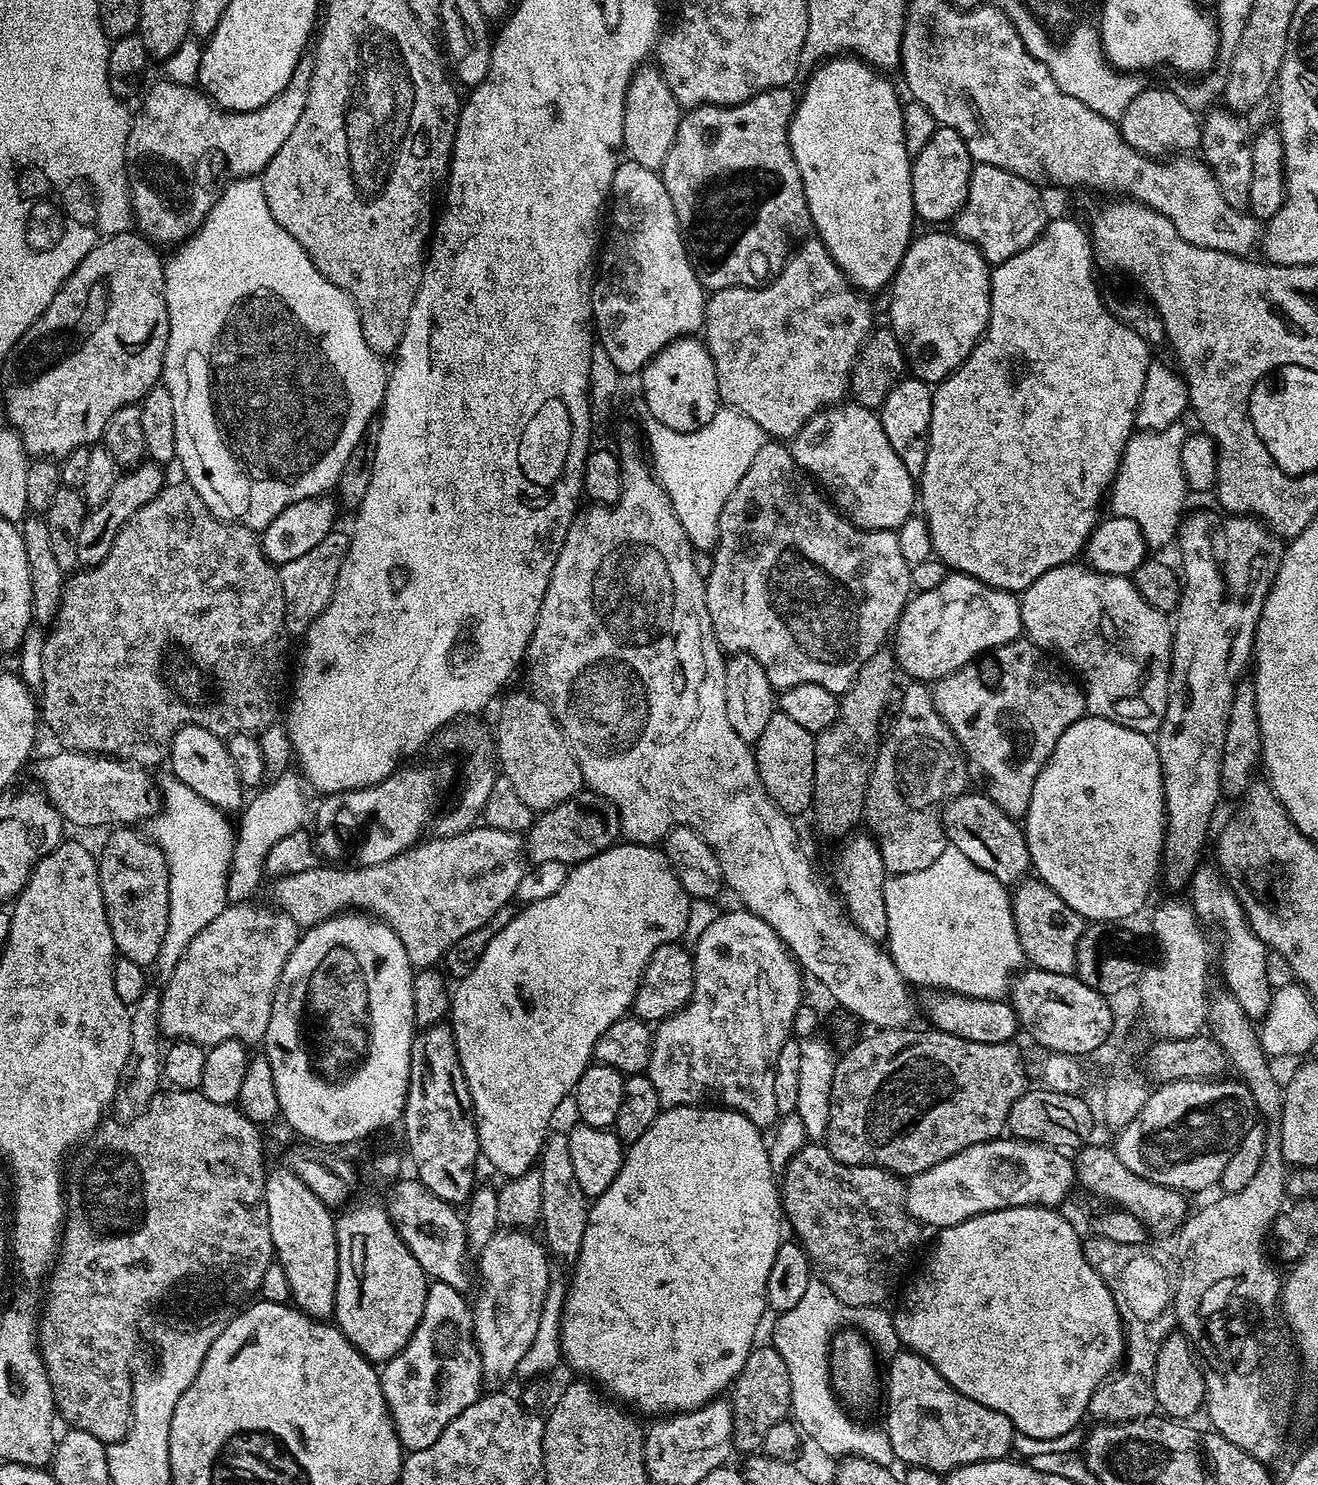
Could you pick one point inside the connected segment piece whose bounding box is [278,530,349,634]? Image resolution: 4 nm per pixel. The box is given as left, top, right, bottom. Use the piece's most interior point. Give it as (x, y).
(308, 582)

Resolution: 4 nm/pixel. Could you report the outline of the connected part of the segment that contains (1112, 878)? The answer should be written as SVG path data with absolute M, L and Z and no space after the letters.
M1085 714L1078 722L1074 722L1058 738L1058 746L1054 746L1054 754L1042 766L1042 774L1034 782L1034 790L1030 794L1030 806L1028 812L1022 817L1024 837L1030 850L1032 868L1035 875L1044 881L1070 910L1074 910L1079 916L1083 916L1088 922L1121 922L1128 920L1148 900L1152 892L1152 883L1156 880L1156 871L1162 868L1162 857L1164 854L1164 825L1166 817L1164 814L1164 779L1160 769L1160 759L1156 749L1155 739L1147 732L1130 730L1126 726L1118 726L1118 722L1110 722L1101 716Z

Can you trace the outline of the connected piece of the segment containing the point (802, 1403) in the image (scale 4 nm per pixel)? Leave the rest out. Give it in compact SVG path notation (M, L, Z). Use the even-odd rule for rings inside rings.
M814 1278L806 1285L801 1300L792 1309L775 1317L776 1325L772 1328L770 1344L778 1350L778 1354L782 1354L782 1362L786 1362L786 1371L790 1373L791 1419L798 1425L801 1433L807 1439L809 1436L828 1456L861 1456L885 1466L893 1463L887 1431L883 1427L875 1428L872 1424L859 1424L854 1417L848 1416L849 1409L832 1387L829 1364L833 1337L847 1325L844 1324L847 1320L852 1323L849 1325L859 1329L875 1345L881 1357L884 1355L884 1358L891 1358L901 1351L898 1330L892 1321L893 1313L886 1309L884 1306L849 1308L847 1304L834 1298L834 1290L830 1290L826 1282Z

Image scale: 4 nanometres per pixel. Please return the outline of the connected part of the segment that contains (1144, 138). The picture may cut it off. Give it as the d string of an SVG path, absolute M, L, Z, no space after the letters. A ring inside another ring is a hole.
M1145 86L1126 106L1118 121L1120 136L1134 150L1153 158L1175 158L1191 153L1200 146L1201 117L1192 113L1193 105L1180 97L1179 91Z

